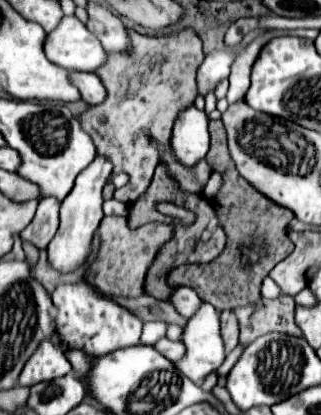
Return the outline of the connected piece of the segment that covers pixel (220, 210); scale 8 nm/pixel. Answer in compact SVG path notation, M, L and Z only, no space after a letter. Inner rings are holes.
M221 120L209 122L209 134L211 134L211 150L207 152L205 160L213 172L219 172L223 176L223 186L213 198L213 208L227 234L227 244L225 250L221 252L221 258L217 256L217 260L209 264L187 264L173 268L173 272L169 272L167 276L167 284L171 288L189 286L201 296L203 302L209 302L217 308L217 312L223 312L229 308L255 304L261 298L259 290L263 278L273 270L275 264L279 264L293 252L293 242L287 236L287 226L293 220L293 212L267 200L245 178L237 174L227 150L227 136Z

